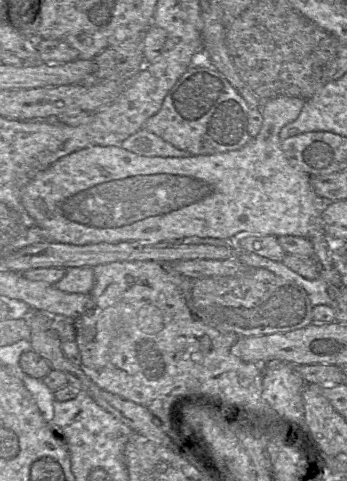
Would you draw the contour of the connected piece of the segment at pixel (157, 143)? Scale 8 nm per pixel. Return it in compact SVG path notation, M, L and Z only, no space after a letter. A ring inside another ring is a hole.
M145 127L129 136L121 144L124 149L146 157L190 157L191 153L178 149Z

